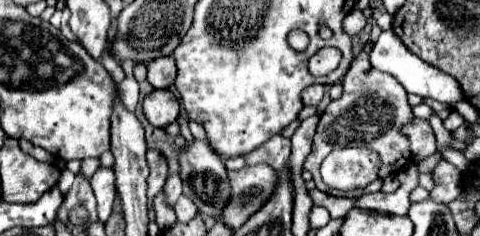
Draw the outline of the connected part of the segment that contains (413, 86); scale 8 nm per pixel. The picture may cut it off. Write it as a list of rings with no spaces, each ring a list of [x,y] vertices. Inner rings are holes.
[[[386,30],[380,34],[380,38],[374,42],[372,50],[370,50],[370,66],[380,70],[380,72],[388,72],[392,74],[410,94],[418,94],[422,98],[434,98],[442,104],[448,104],[448,106],[454,106],[456,102],[460,102],[464,96],[462,96],[462,90],[458,86],[458,82],[448,76],[446,72],[426,64],[422,58],[418,58],[416,54],[412,54],[410,50],[406,50],[406,46],[402,44],[402,40],[396,38],[396,34],[392,30]]]

